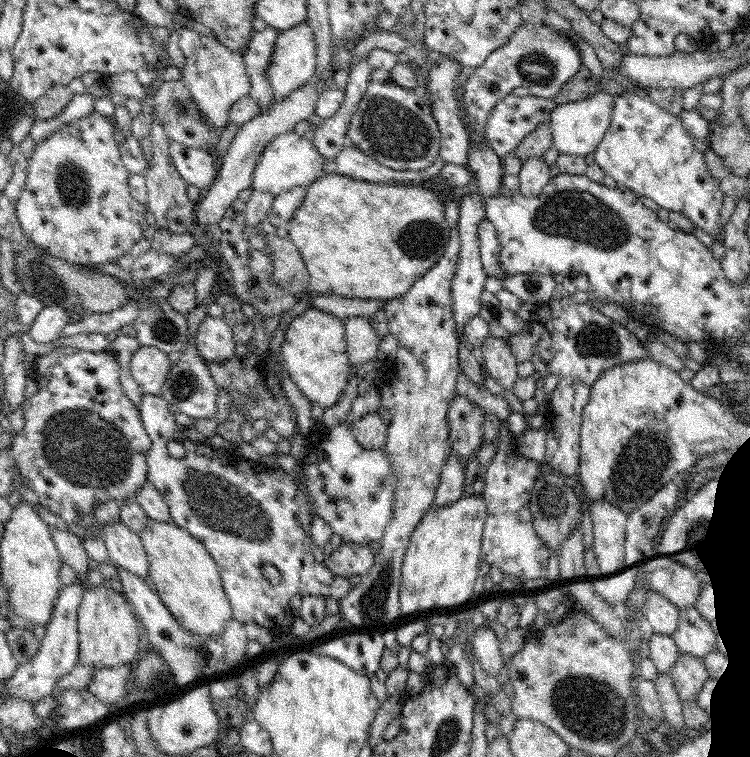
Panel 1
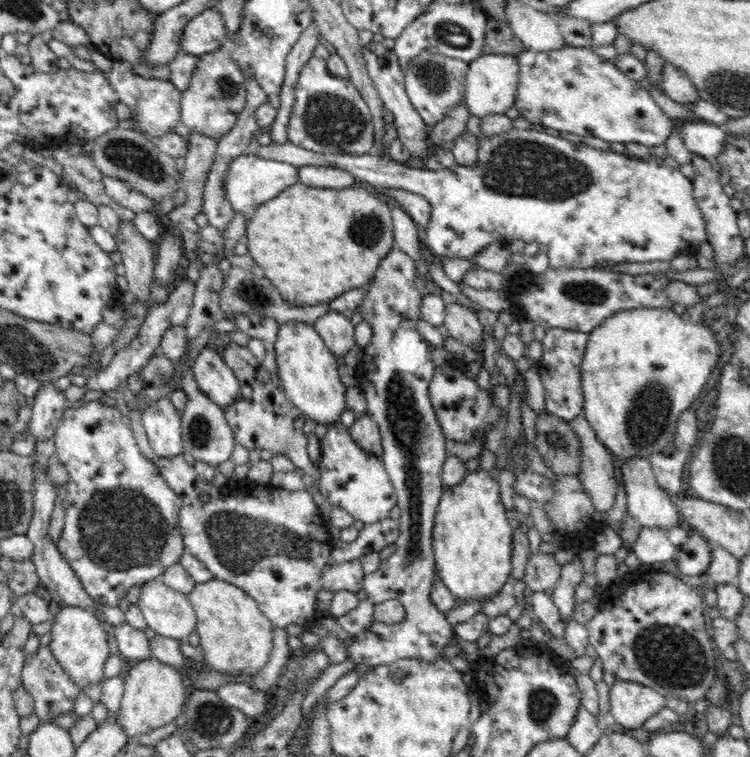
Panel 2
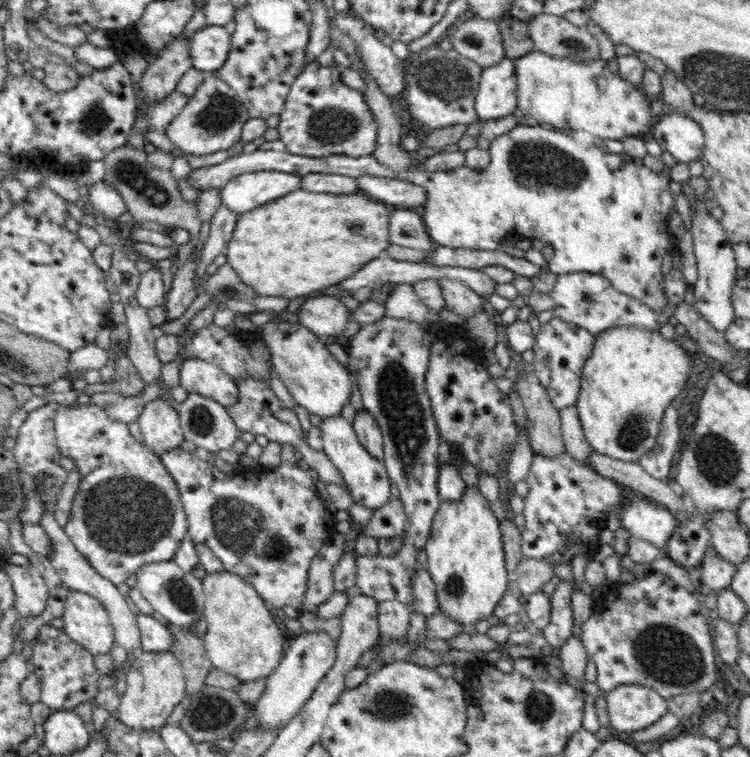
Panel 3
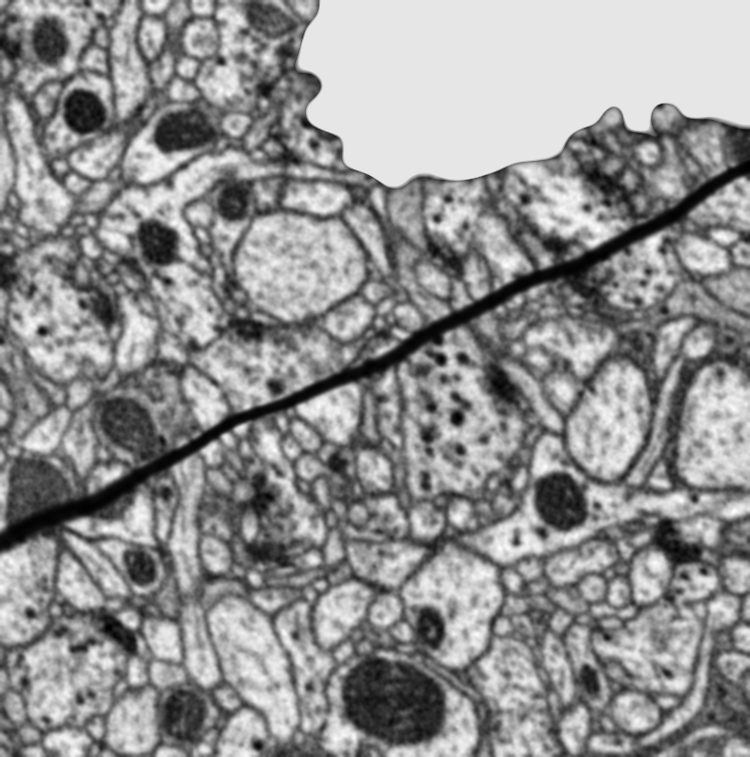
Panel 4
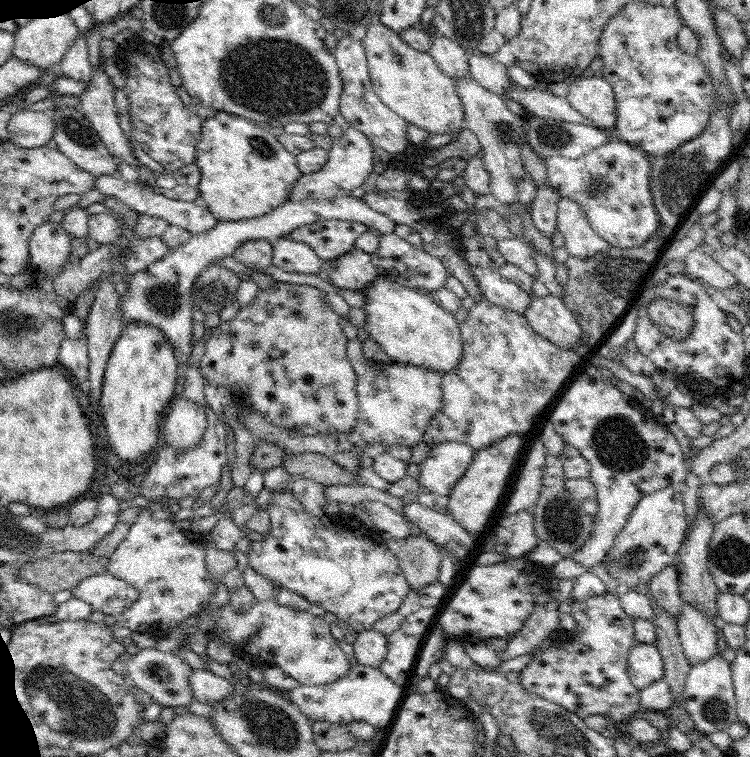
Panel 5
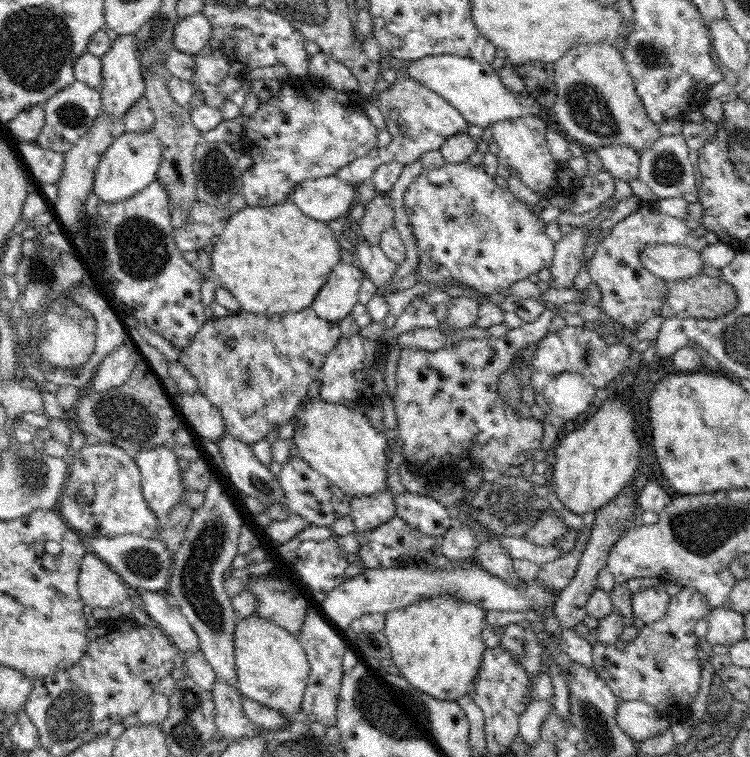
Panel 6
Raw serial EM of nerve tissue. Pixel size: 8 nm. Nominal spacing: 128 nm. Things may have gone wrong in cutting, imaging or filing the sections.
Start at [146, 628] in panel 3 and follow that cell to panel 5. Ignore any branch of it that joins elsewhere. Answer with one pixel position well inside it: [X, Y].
[492, 76]

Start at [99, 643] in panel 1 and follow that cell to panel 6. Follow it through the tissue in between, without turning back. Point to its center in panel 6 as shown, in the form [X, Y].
[142, 750]

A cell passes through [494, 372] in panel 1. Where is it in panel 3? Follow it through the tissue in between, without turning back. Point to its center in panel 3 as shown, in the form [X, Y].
[462, 300]

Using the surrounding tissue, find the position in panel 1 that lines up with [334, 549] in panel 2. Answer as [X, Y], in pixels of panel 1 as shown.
[306, 552]

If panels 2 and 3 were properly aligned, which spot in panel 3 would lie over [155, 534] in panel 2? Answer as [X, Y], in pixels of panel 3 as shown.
[162, 518]

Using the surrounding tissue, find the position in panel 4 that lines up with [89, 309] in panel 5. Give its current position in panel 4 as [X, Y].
[629, 518]

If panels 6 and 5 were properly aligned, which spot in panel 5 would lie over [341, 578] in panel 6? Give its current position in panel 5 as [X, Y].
[357, 197]

